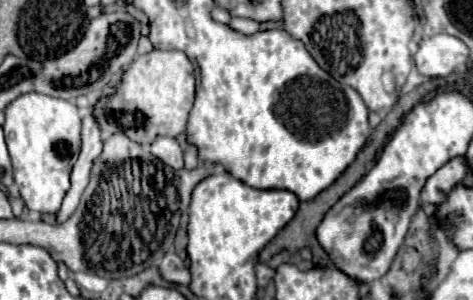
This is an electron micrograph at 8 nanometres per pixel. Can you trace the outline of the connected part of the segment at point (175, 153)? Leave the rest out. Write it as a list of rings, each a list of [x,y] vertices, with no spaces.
[[[165,136],[155,138],[151,144],[151,154],[155,158],[161,158],[161,162],[173,166],[175,170],[183,168],[183,148],[175,138],[165,138]]]

